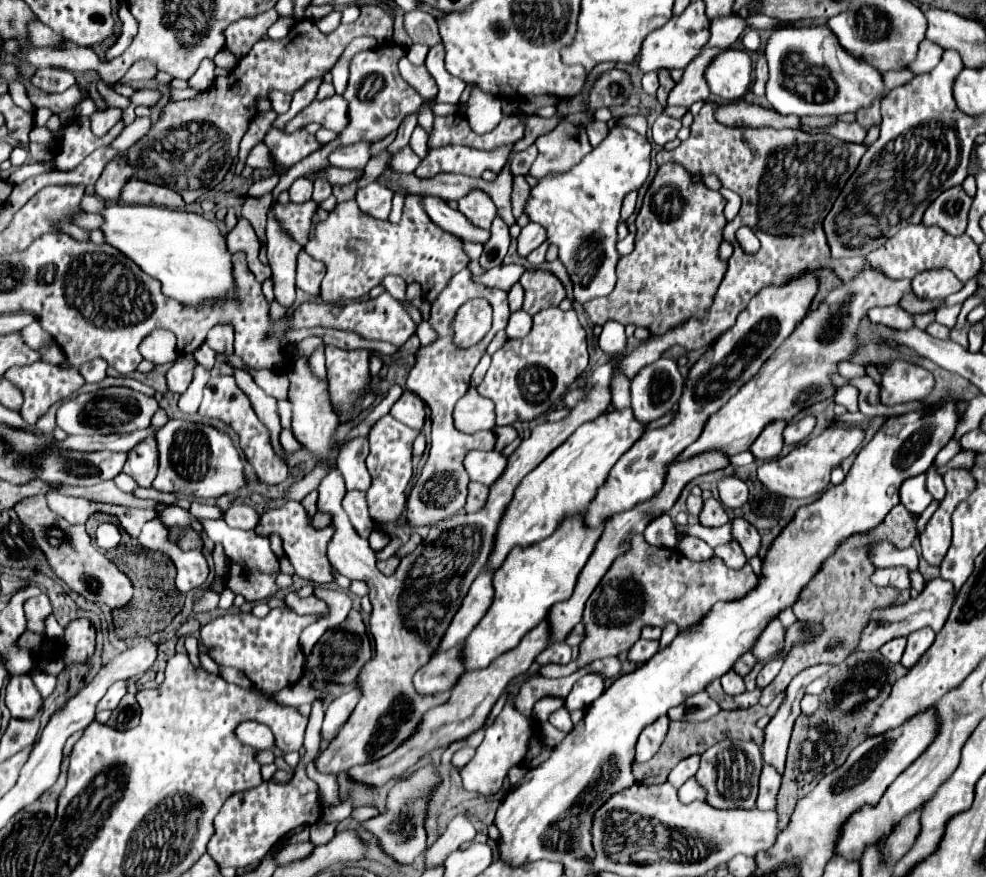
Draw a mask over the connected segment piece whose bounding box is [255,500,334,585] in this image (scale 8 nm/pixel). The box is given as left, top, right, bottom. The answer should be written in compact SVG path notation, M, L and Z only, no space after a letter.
M292 500L286 501L279 509L266 511L266 513L260 517L255 531L264 536L269 536L271 533L278 533L278 535L282 537L282 541L284 541L284 553L286 557L290 559L294 571L296 571L300 577L304 577L304 579L308 579L308 581L314 581L314 583L320 583L320 585L334 581L334 579L332 579L332 565L330 565L328 557L326 557L326 545L328 545L330 541L330 527L326 527L326 529L322 529L322 531L316 531L316 529L308 523L306 511L304 511L304 507L300 502Z

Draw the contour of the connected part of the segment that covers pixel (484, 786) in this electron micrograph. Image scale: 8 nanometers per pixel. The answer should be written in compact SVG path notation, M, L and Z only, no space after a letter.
M508 693L504 709L494 719L494 723L486 729L484 741L476 749L476 755L460 771L464 787L468 791L474 791L474 793L480 793L480 795L496 795L502 789L502 785L504 785L504 781L508 777L508 771L524 761L524 757L528 753L528 735L532 737L534 729L532 727L528 729L528 717L522 715L516 709L514 693Z

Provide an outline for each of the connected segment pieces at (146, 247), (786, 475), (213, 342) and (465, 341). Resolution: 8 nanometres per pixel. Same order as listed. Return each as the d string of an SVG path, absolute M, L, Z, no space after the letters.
M108 205L102 215L106 219L102 225L106 243L126 253L144 273L158 279L166 297L198 307L204 301L226 301L228 291L236 295L232 253L214 221L190 211L156 205Z
M834 425L834 429L824 431L820 437L814 437L808 443L796 445L786 457L762 463L758 467L758 479L770 493L794 497L794 499L812 497L816 493L822 493L830 485L832 467L840 465L842 459L846 459L862 443L862 439L864 439L864 431L860 427L842 429L840 425Z
M216 325L210 333L206 343L220 355L230 357L234 355L234 331L230 329L230 325Z
M472 299L462 305L452 321L452 341L456 347L476 345L490 329L492 309L486 299Z

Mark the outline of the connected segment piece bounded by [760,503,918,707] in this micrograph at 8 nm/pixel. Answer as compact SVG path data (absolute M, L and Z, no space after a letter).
M900 503L888 513L882 525L878 525L872 531L856 533L854 537L850 537L838 549L838 553L834 553L834 557L830 557L830 561L822 565L822 571L818 573L818 577L814 577L814 581L806 585L806 589L802 591L802 597L798 597L798 601L792 607L798 623L802 623L804 631L808 633L808 639L806 643L802 645L798 643L790 649L784 661L784 667L780 669L776 679L762 689L762 699L760 699L762 707L770 705L772 699L780 691L784 691L788 683L792 681L792 677L798 675L802 669L810 665L818 665L818 663L842 663L846 657L850 657L860 645L862 631L868 627L872 611L888 609L898 603L900 589L876 587L870 579L872 573L876 571L876 567L870 561L870 545L878 543L880 539L880 541L890 541L898 549L912 547L914 539L918 537L916 523L918 523L918 515L914 515Z

